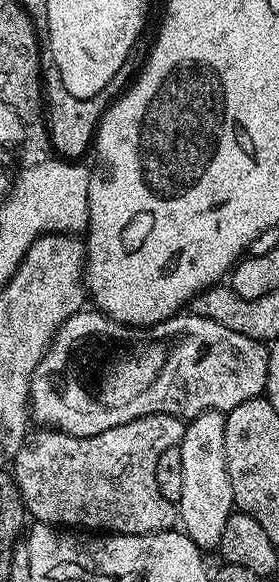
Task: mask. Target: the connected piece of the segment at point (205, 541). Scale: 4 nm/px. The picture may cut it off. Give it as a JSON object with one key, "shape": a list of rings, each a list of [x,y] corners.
{"shape":[[[202,412],[186,421],[183,441],[178,444],[183,463],[183,489],[177,505],[177,516],[182,531],[199,548],[218,549],[221,534],[225,534],[225,522],[235,508],[233,486],[229,482],[229,470],[225,466],[225,422],[222,412]]]}

